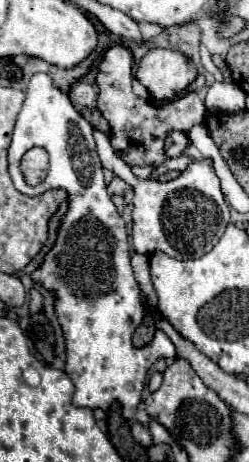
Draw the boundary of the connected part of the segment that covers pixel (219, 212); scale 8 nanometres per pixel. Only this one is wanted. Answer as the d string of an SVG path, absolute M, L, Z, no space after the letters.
M95 130L97 154L103 162L103 168L109 168L113 174L123 178L135 192L133 196L133 248L137 254L149 256L151 252L165 252L173 258L197 258L209 252L219 238L223 236L229 224L229 206L225 204L223 192L219 188L219 178L213 170L209 158L191 162L175 180L157 182L135 178L131 166L117 158L111 148L109 138Z

